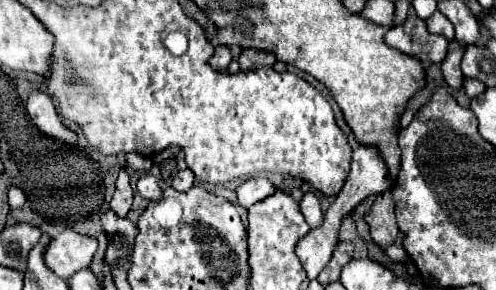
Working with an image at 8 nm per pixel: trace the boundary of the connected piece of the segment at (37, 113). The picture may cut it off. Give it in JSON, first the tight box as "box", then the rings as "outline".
{"box":[27,88,77,142],"outline":[[[35,88],[29,92],[29,98],[27,98],[27,114],[29,118],[49,136],[53,138],[59,138],[63,142],[75,142],[77,140],[77,134],[67,128],[63,124],[63,120],[59,118],[57,110],[55,110],[55,104],[53,104],[53,98],[43,92],[41,88]]]}

